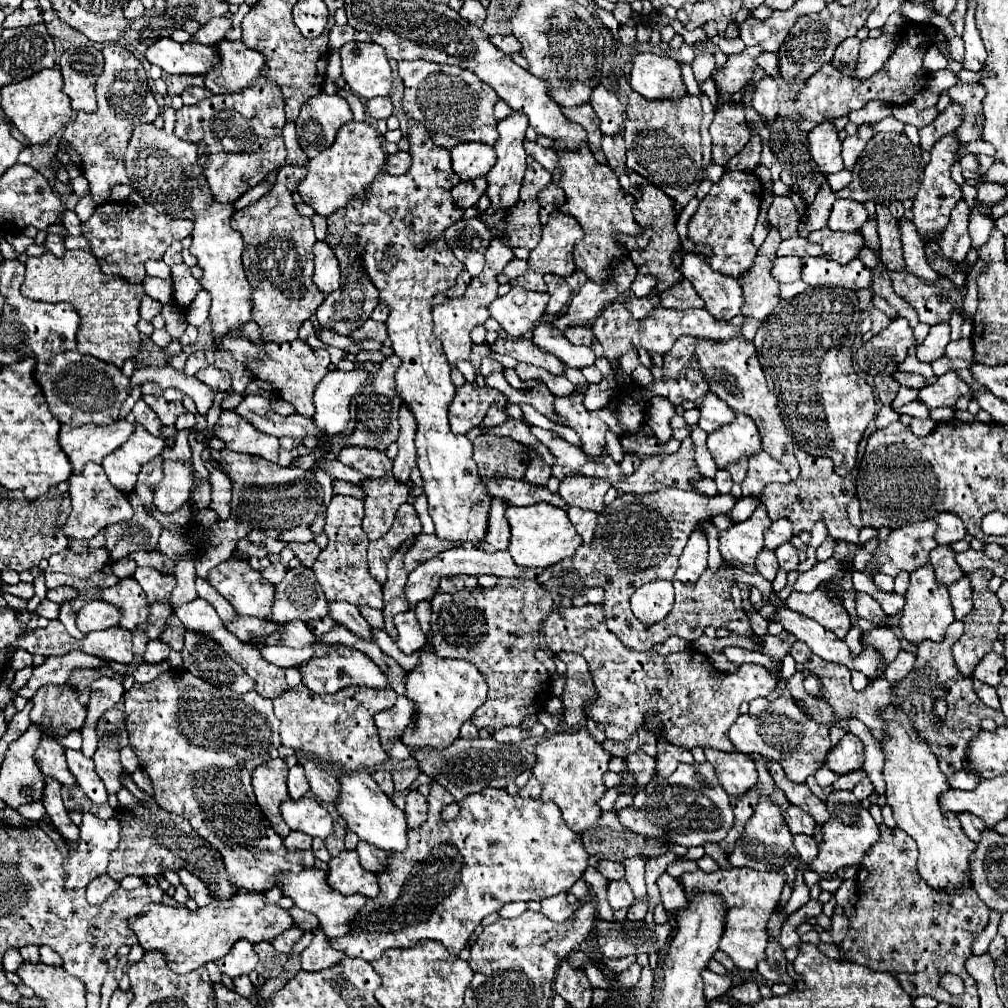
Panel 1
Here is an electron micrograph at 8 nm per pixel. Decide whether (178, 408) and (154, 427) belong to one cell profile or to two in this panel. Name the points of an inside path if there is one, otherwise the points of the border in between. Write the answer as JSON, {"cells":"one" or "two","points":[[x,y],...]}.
{"cells":"two","points":[[142,399],[143,402],[146,402],[146,405],[150,407],[150,409],[154,411],[156,415],[158,415],[159,422],[162,422],[165,426]]}

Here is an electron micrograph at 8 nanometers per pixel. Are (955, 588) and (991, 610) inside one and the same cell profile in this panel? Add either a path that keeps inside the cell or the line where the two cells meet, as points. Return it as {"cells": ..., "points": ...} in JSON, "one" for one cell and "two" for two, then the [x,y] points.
{"cells":"two","points":[[964,620],[964,617],[973,609],[971,581],[969,574]]}

